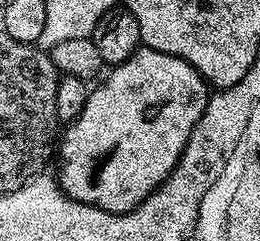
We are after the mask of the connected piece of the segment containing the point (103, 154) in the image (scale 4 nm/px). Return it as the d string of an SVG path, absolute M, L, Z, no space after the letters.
M146 45L112 67L108 73L100 79L101 86L94 85L90 89L81 115L64 127L59 138L61 163L57 166L55 177L61 191L71 200L97 206L112 214L126 214L147 200L154 190L158 190L175 164L179 164L193 126L199 116L203 116L211 90L205 78L199 76L199 72L195 72L187 60L167 56Z

